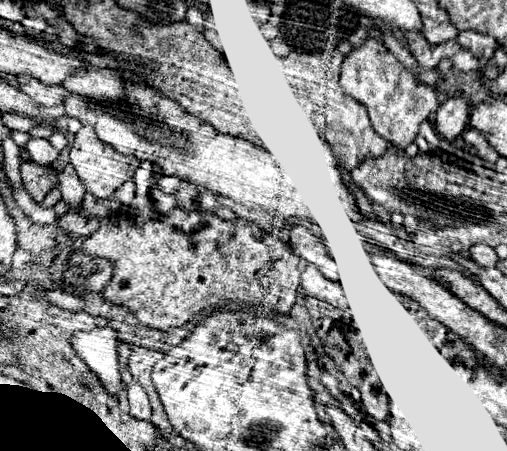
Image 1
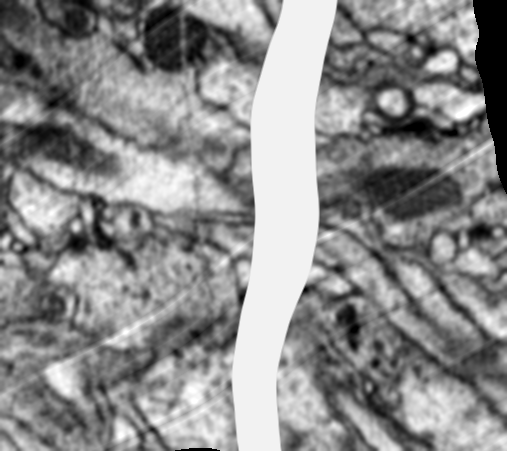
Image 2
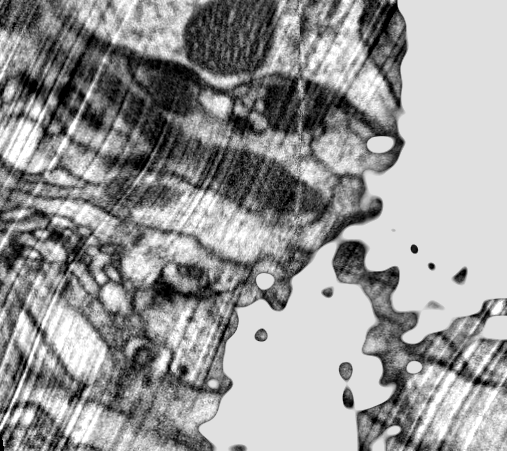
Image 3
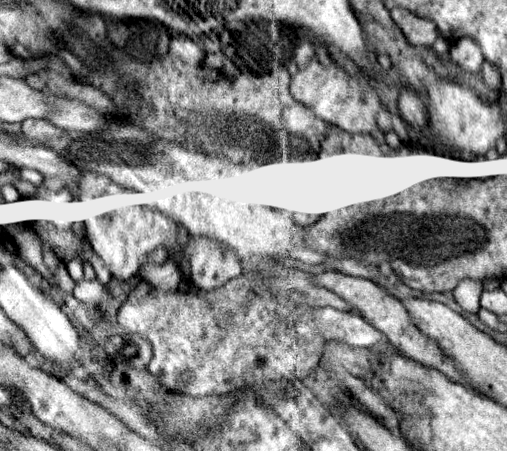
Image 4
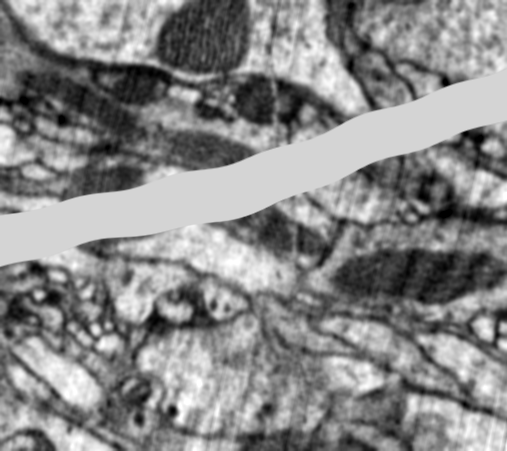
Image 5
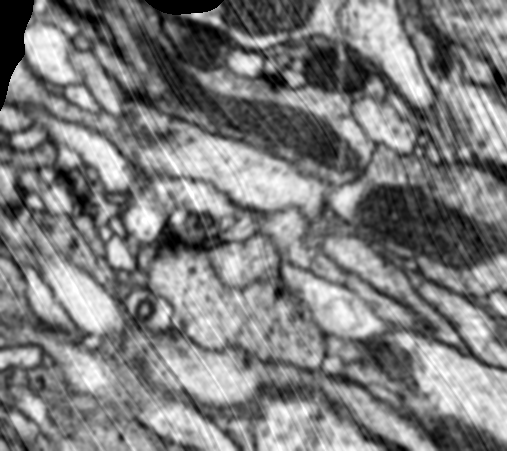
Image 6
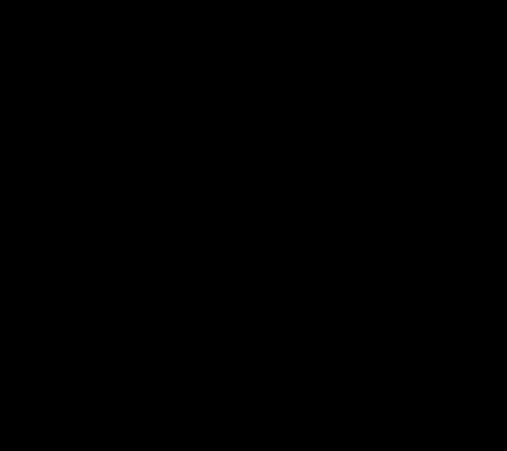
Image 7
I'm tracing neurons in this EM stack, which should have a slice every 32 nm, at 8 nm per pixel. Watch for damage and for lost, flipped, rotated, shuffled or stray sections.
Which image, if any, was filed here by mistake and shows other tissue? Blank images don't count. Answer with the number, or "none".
none

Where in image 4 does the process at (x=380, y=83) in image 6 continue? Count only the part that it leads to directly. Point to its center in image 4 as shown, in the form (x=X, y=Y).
(x=305, y=50)

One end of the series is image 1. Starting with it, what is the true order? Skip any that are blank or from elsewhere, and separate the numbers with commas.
1, 2, 4, 5, 3, 6

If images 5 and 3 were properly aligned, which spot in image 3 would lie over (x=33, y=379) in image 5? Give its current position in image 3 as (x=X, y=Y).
(x=34, y=329)

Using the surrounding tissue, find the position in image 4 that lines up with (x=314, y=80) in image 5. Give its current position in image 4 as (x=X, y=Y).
(x=314, y=19)

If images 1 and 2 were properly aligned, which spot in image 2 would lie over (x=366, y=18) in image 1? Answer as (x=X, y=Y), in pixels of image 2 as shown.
(x=210, y=27)

